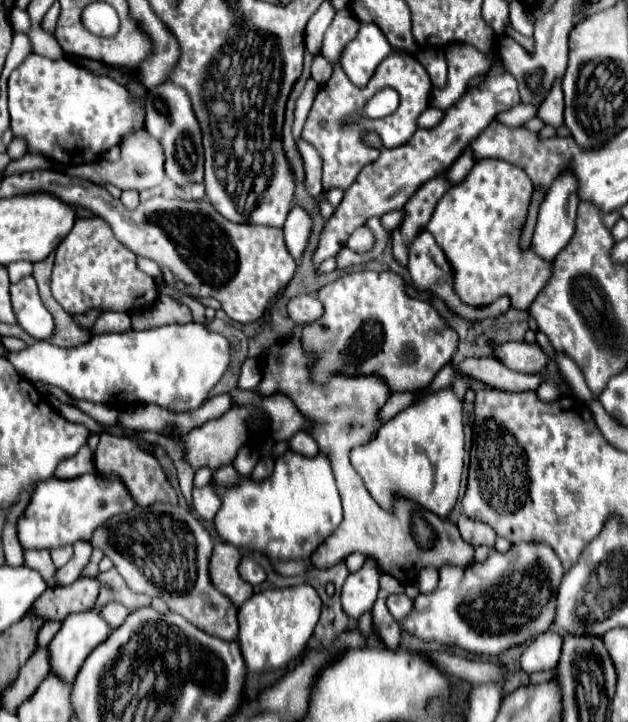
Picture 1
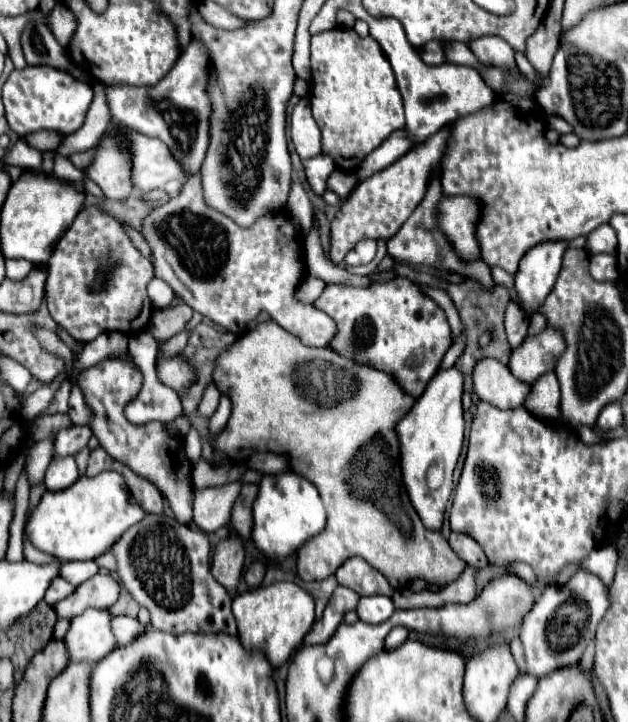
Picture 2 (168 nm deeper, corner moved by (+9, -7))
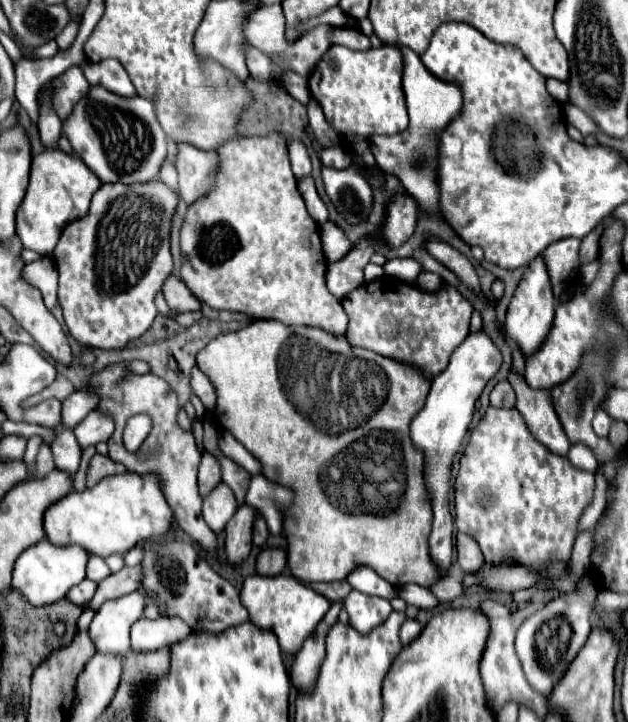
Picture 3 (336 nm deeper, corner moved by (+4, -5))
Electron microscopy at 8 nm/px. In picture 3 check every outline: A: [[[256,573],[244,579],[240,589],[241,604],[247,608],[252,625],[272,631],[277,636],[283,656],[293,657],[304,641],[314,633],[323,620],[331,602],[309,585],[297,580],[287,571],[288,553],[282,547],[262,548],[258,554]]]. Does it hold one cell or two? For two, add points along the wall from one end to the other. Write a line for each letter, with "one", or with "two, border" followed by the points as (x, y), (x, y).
A: two, border (286, 572), (270, 576), (255, 573)

